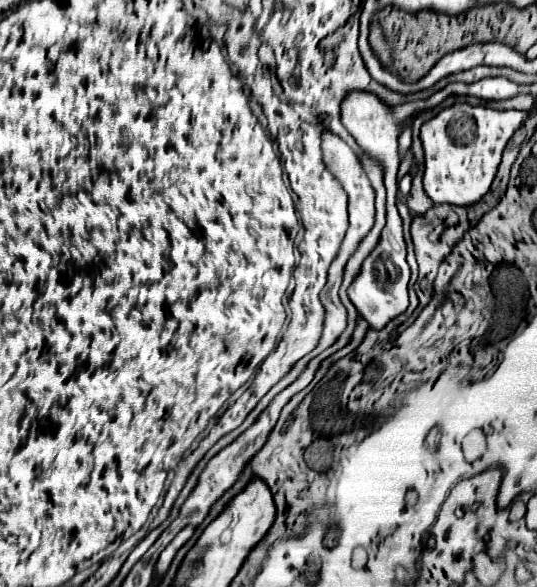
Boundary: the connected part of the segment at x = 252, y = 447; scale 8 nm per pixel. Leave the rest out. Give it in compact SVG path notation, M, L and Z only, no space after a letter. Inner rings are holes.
M289 387L287 391L283 391L283 393L275 399L275 403L271 405L271 409L267 409L267 411L261 415L261 419L255 423L255 427L249 427L235 443L231 443L231 445L223 451L223 455L215 455L207 463L205 471L201 473L198 483L193 489L199 491L199 499L187 499L187 501L185 501L185 505L183 505L183 515L181 515L181 519L175 521L173 527L181 529L181 527L187 527L189 523L193 523L193 525L197 527L197 525L201 525L201 523L205 521L205 517L207 517L207 513L211 511L211 507L237 483L237 479L241 477L245 465L247 465L247 463L261 451L261 447L267 443L269 433L271 433L271 429L275 427L281 409L289 403L289 399L291 399L293 395L297 395L297 389L291 389L291 387ZM179 523L183 523L183 525L179 525Z

